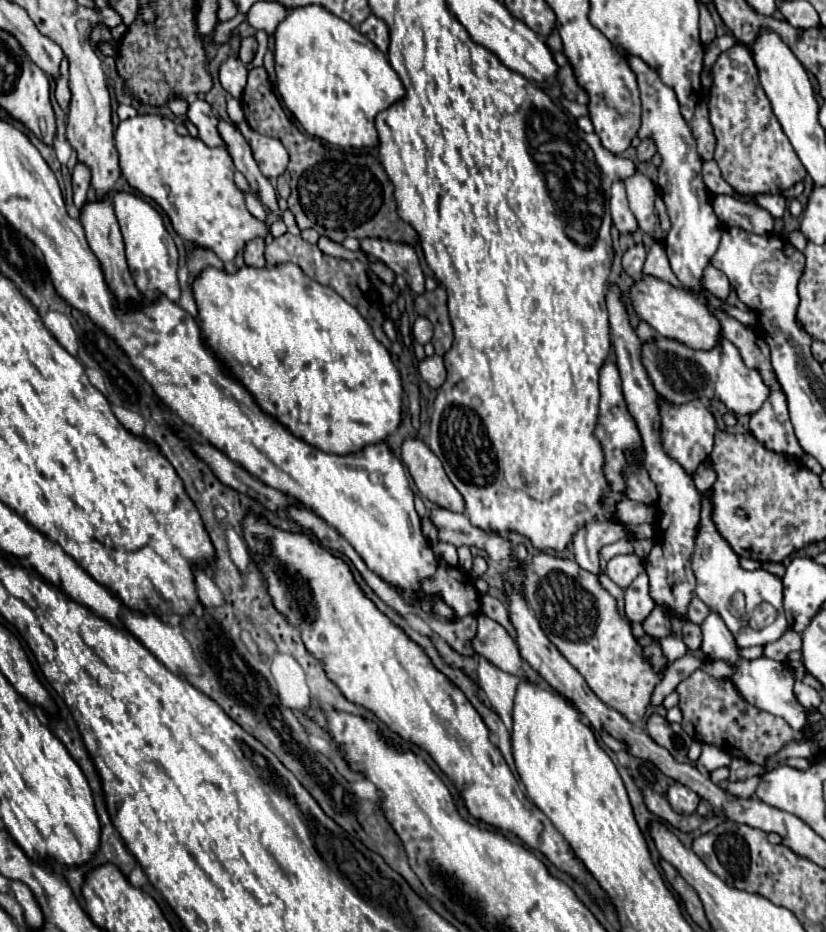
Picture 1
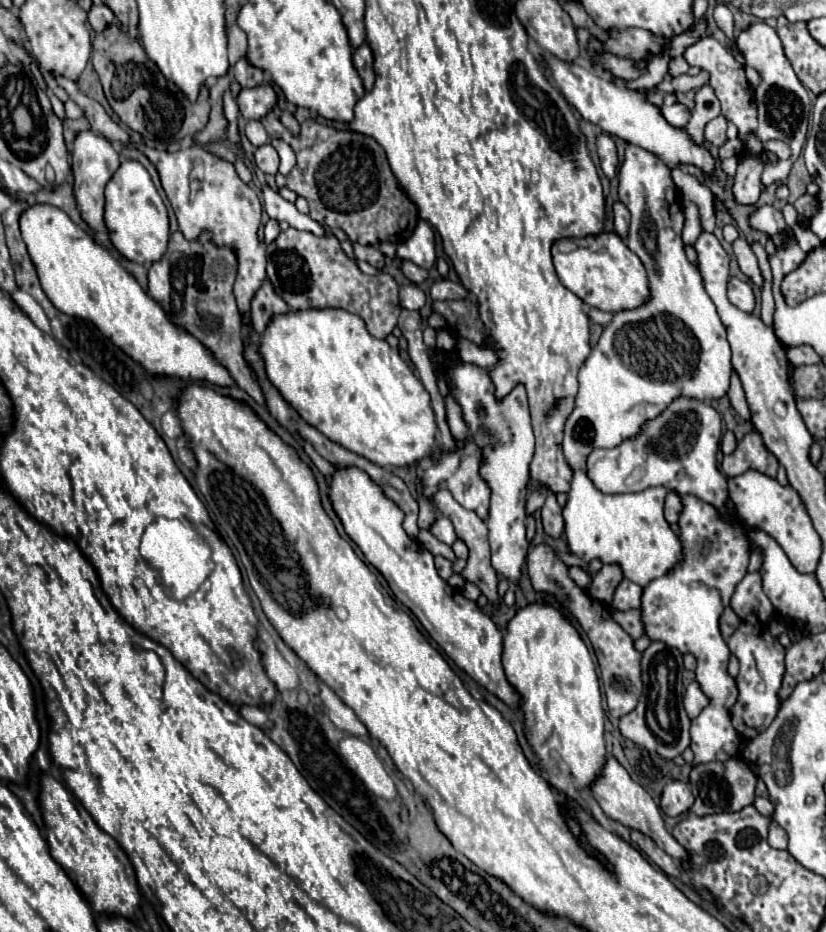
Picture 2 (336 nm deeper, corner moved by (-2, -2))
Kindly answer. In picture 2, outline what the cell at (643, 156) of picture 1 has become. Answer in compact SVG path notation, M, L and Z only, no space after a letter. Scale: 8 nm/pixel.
M673 104L673 106L661 106L661 114L663 114L663 118L673 126L673 128L685 128L685 124L687 124L687 120L689 120L689 116L691 116L691 112L689 112L689 108L687 106L683 106L683 104Z

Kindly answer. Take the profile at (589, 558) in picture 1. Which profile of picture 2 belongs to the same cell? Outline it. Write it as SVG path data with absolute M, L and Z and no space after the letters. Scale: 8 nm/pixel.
M549 494L545 500L545 506L541 508L541 518L543 518L543 528L551 538L561 538L565 532L565 520L563 520L563 512L561 506L557 504L555 496Z

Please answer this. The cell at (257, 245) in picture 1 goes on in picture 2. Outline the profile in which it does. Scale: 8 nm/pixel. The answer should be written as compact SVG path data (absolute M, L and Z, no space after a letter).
M265 278L261 288L255 292L251 300L251 324L257 330L257 334L261 334L273 314L289 312L289 310L291 308L287 306L287 302L273 290L273 284Z

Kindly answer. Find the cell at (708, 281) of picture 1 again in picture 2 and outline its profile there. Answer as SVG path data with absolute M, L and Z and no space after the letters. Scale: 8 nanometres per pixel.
M731 278L727 286L727 296L733 306L737 306L743 312L751 312L755 306L755 296L751 290L751 284L739 278Z

